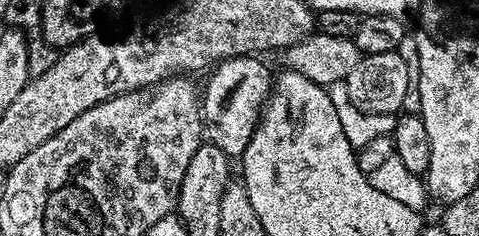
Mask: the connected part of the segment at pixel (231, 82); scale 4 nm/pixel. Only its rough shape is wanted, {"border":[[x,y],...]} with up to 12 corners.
{"border":[[228,57],[203,85],[203,133],[240,158],[274,74]]}

